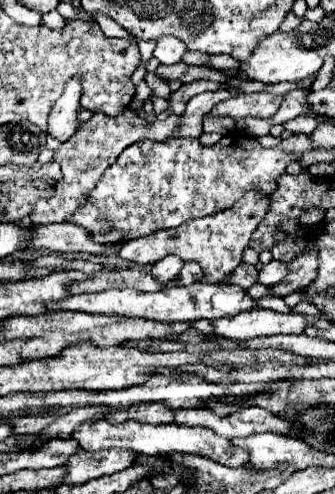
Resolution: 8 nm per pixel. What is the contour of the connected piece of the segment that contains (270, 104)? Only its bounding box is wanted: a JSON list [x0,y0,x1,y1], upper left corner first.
[207,94,283,122]

